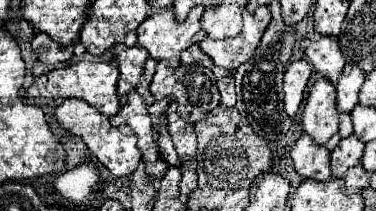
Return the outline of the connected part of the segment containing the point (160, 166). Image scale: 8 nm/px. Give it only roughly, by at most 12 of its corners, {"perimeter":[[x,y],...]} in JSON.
{"perimeter":[[145,160],[147,174],[161,180],[167,164],[163,160]]}

